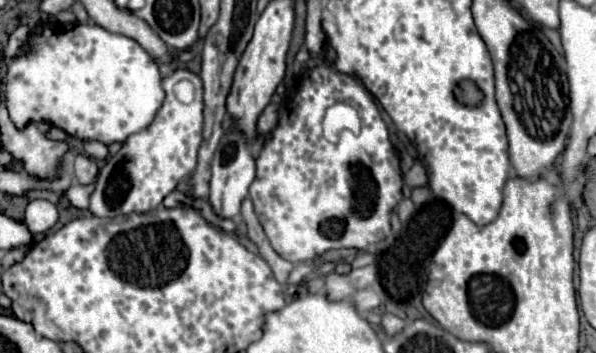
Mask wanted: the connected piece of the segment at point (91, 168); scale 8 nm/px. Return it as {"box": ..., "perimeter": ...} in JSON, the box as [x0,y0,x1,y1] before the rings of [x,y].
{"box":[73,154,99,184],"perimeter":[[[79,154],[79,156],[75,156],[73,170],[75,170],[75,178],[77,178],[79,184],[91,184],[97,178],[99,166],[97,166],[97,162],[93,158],[89,158],[85,154]]]}

